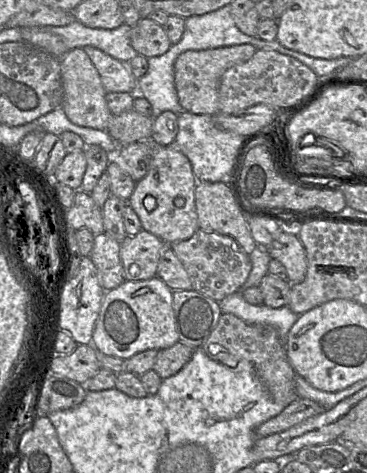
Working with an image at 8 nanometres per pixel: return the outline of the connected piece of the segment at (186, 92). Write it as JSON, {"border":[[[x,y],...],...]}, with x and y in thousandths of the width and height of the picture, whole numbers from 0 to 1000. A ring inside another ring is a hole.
{"border":[[[654,93],[493,112],[474,133],[474,180],[493,226],[526,241],[589,243],[597,237],[594,190],[608,154],[627,142],[678,127],[698,106],[681,93]]]}

